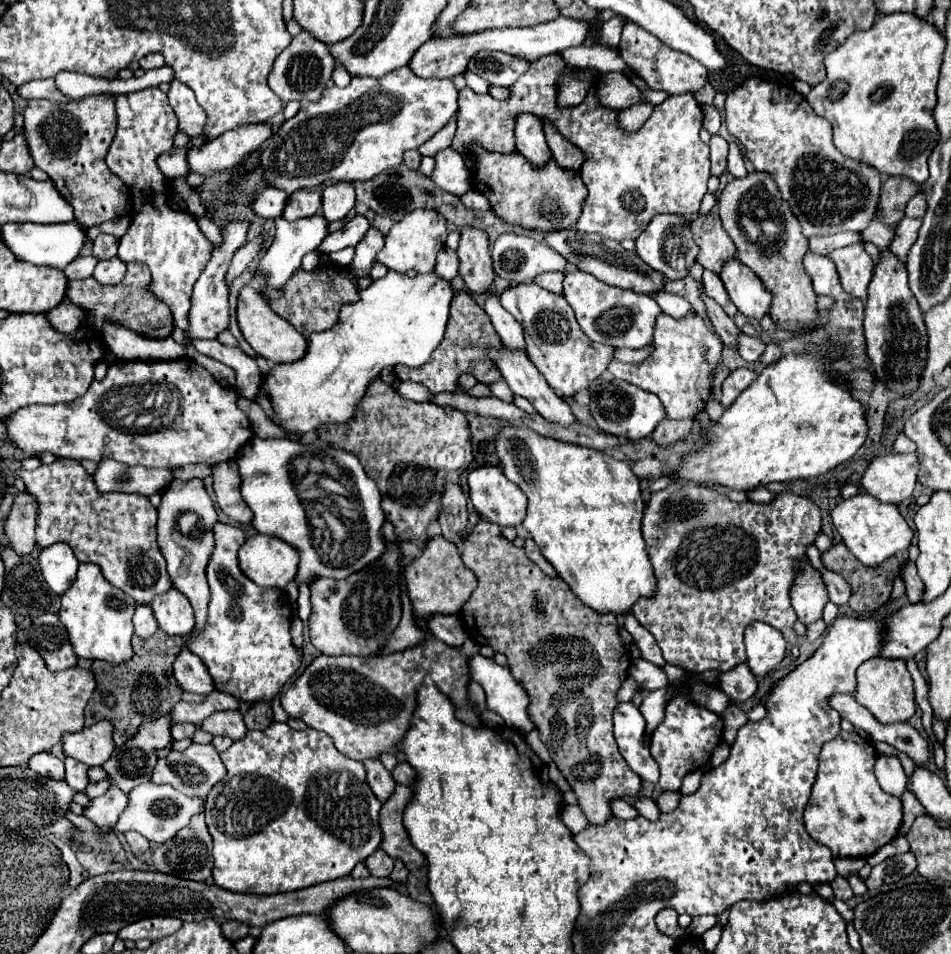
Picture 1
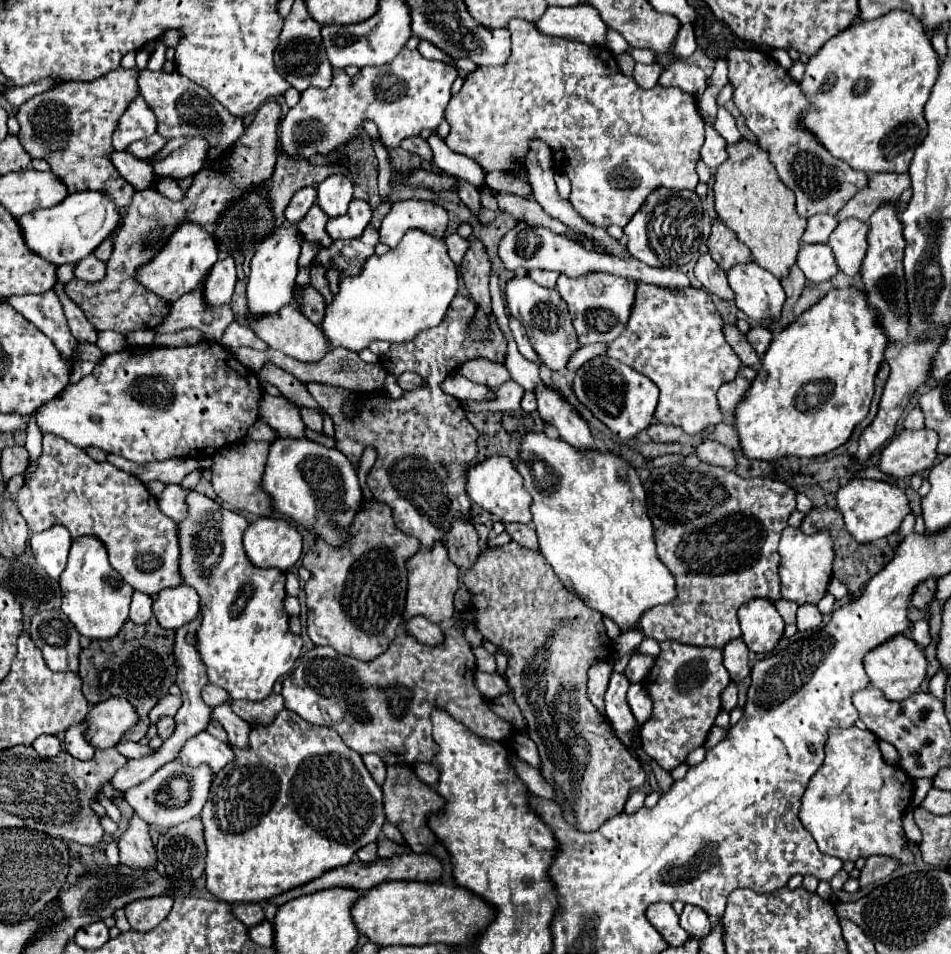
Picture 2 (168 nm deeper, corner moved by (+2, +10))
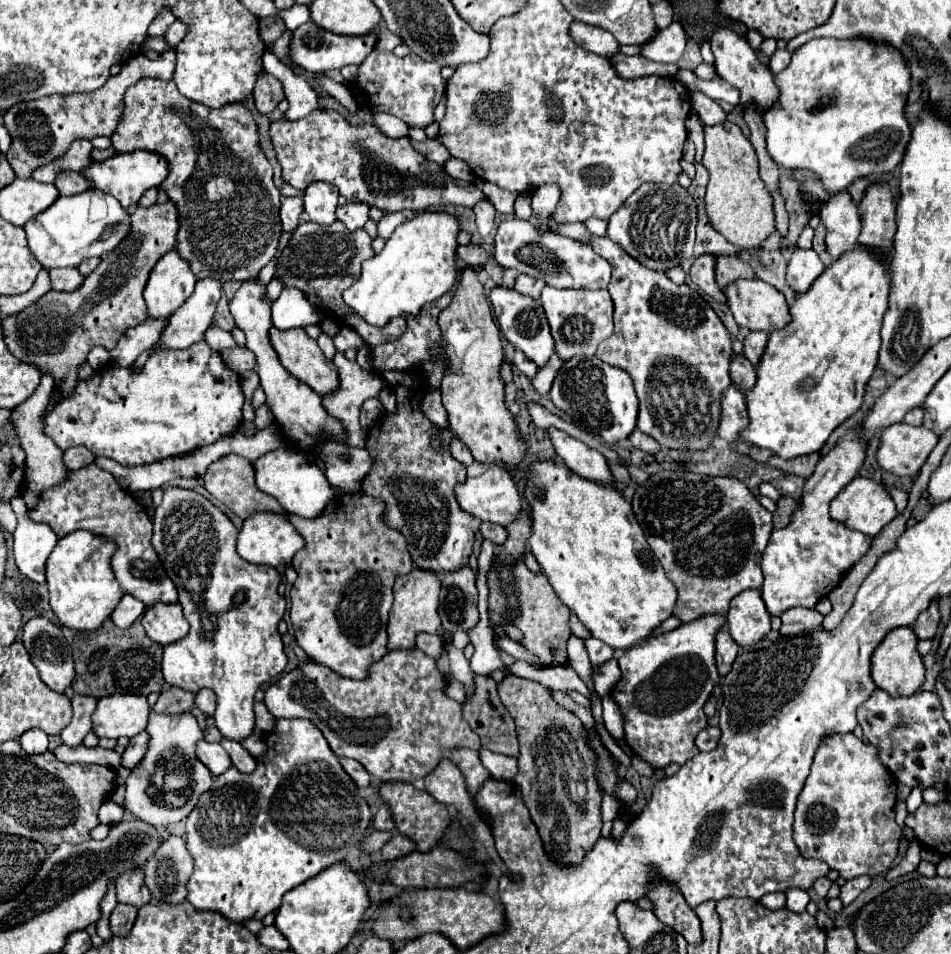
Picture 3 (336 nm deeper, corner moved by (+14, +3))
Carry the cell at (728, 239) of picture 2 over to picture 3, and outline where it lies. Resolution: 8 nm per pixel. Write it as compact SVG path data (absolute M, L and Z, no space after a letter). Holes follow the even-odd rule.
M718 257L716 259L716 281L722 289L740 277L754 279L756 275L754 275L752 267L744 261L740 261L738 257Z

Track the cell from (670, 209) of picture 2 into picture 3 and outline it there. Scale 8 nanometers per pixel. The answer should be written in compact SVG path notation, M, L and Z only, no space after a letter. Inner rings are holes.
M642 183L608 219L608 237L642 265L658 271L678 267L692 257L696 227L696 201L678 183Z

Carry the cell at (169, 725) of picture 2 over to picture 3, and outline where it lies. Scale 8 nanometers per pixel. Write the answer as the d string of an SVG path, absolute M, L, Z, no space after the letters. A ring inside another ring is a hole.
M144 731L138 733L136 737L132 737L122 753L122 767L134 769L134 765L138 765L138 761L142 761L142 757L146 753L146 745L148 745L148 735Z

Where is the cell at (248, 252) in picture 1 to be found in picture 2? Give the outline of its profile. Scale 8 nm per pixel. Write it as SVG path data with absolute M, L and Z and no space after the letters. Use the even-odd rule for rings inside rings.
M226 256L226 258L220 258L208 278L206 278L206 284L204 284L204 298L210 306L222 306L222 304L228 304L230 298L232 298L232 292L234 292L234 284L236 284L236 268L234 268L234 262Z

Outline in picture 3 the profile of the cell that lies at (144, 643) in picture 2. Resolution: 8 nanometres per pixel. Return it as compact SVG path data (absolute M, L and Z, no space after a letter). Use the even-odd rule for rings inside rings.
M140 617L128 627L120 629L110 619L102 623L96 631L82 631L74 637L74 663L76 663L76 679L70 687L70 695L94 695L106 697L110 693L160 693L162 691L162 645L150 641L140 623Z

